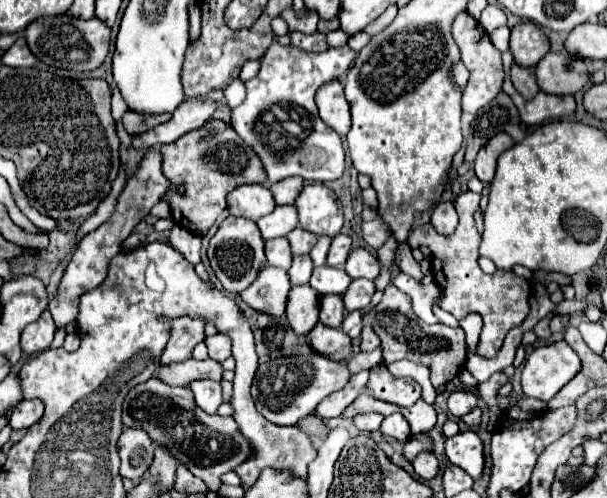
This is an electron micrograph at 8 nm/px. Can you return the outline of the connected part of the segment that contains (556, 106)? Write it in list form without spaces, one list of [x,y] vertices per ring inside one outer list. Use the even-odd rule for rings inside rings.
[[[509,51],[502,53],[502,62],[505,71],[504,92],[508,92],[520,112],[522,122],[526,124],[542,124],[546,120],[552,118],[562,118],[562,116],[570,116],[576,112],[576,100],[574,96],[554,96],[554,94],[546,94],[540,90],[532,100],[524,100],[510,80],[510,68],[514,62],[514,58]]]

